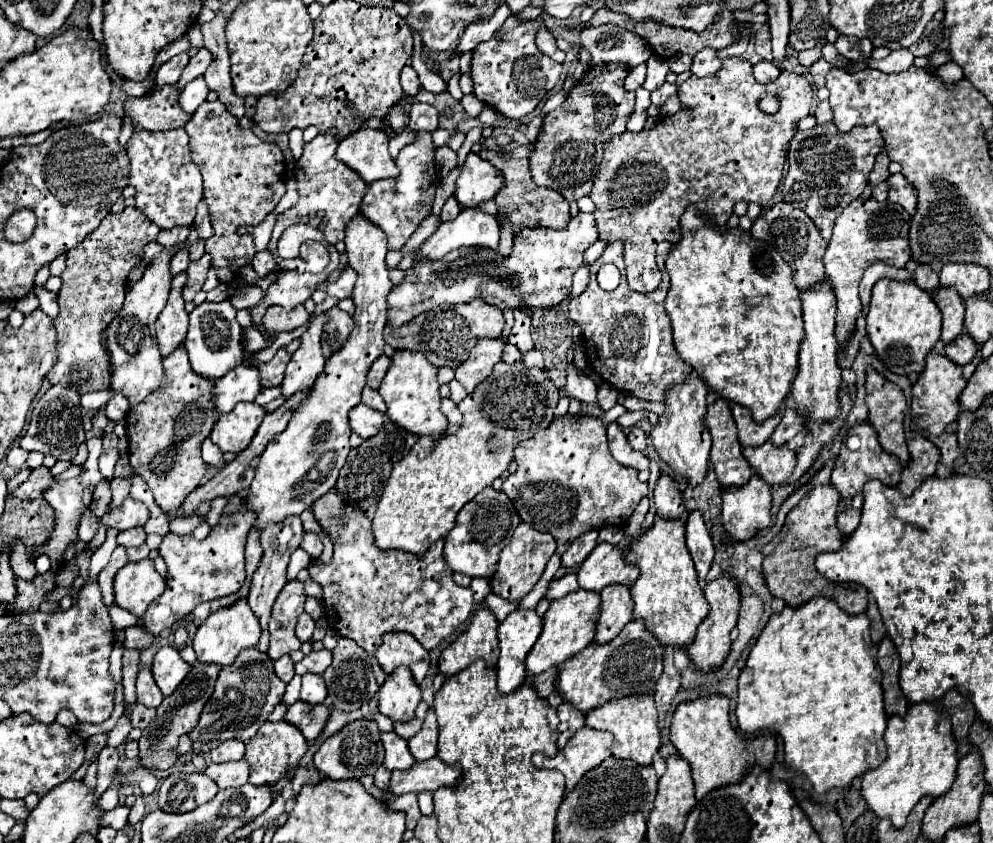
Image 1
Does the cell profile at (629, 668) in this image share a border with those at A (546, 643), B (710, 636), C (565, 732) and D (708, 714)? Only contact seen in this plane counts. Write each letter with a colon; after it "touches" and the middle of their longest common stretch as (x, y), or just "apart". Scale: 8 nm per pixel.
A: touches (575, 654)
B: apart
C: touches (574, 708)
D: apart

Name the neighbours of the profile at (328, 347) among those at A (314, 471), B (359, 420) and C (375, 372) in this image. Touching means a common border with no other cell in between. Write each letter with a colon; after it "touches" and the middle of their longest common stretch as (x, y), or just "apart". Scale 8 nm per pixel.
A: touches (346, 341)
B: apart
C: apart

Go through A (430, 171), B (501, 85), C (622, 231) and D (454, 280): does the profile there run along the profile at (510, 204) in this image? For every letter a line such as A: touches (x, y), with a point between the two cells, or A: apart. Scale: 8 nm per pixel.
A: apart
B: apart
C: apart
D: touches (543, 226)

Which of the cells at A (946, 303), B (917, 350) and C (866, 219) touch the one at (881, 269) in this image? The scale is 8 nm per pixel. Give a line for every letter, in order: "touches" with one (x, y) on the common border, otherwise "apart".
A: apart
B: touches (883, 278)
C: touches (864, 273)

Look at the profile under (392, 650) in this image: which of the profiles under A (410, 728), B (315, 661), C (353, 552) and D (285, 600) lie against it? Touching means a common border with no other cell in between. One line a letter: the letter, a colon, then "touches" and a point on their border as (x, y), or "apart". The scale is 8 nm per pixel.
A: apart
B: apart
C: touches (401, 632)
D: apart

